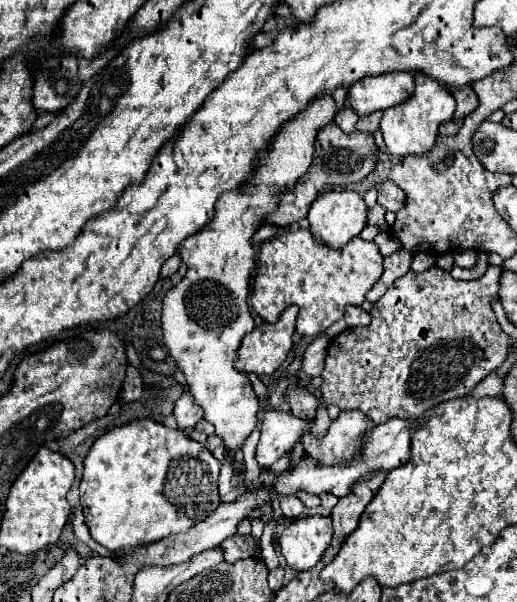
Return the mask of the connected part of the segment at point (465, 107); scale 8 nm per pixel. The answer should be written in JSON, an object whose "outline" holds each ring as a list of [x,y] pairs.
{"outline":[[[459,87],[459,89],[451,89],[455,101],[457,101],[457,109],[455,109],[455,119],[463,119],[467,117],[471,111],[477,109],[479,99],[473,93],[471,87]]]}

